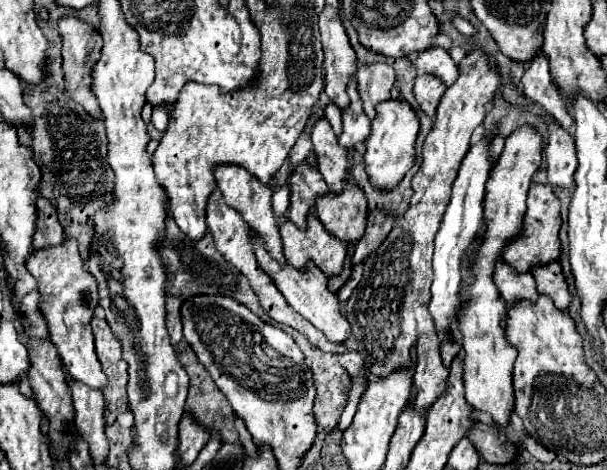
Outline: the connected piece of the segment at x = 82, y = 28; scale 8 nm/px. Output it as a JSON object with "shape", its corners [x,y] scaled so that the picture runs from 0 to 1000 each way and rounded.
{"shape":[[[114,34],[114,38],[104,38],[97,47],[97,72],[104,81],[104,106],[100,111],[104,111],[104,157],[107,157],[107,191],[110,191],[110,200],[124,217],[130,217],[143,234],[143,243],[170,255],[160,209],[150,196],[150,166],[147,166],[150,140],[163,128],[163,106],[166,106],[166,94],[170,94],[163,68],[153,55]]]}

